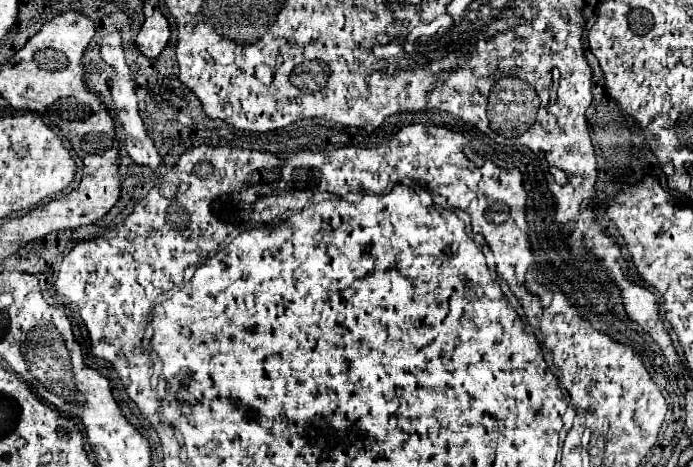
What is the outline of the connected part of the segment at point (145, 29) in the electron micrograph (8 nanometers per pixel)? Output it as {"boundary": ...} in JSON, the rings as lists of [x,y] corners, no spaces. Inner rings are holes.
{"boundary":[[[157,4],[157,10],[155,10],[153,14],[149,14],[149,16],[145,16],[145,22],[143,22],[143,26],[141,26],[141,54],[143,54],[143,56],[155,54],[155,58],[157,58],[157,56],[161,54],[161,50],[165,48],[167,40],[169,40],[169,22],[167,22],[167,18],[159,12],[159,4]]]}

